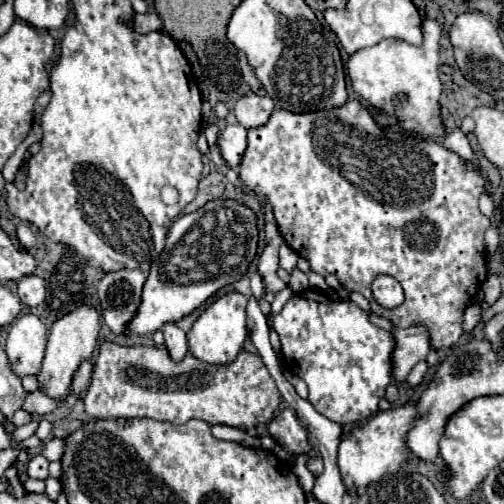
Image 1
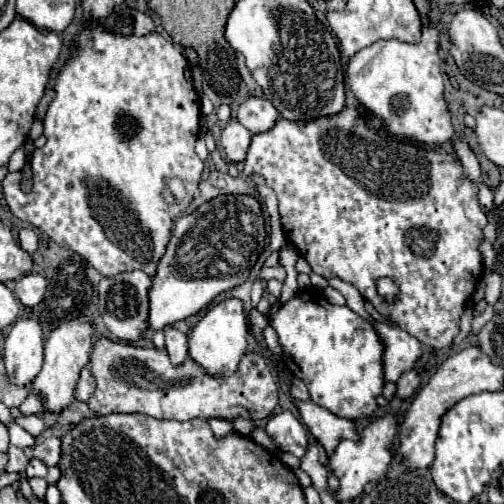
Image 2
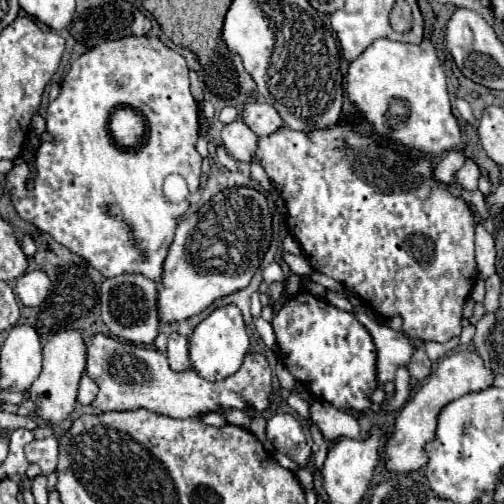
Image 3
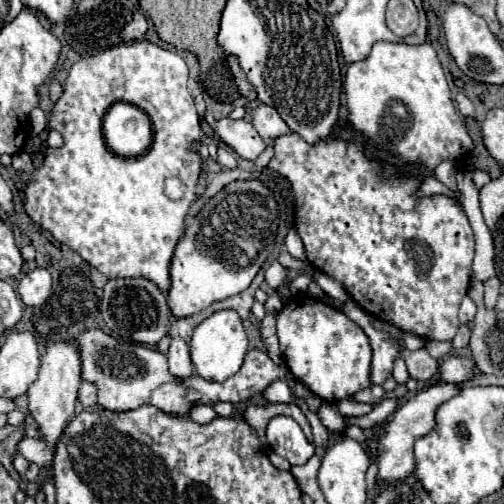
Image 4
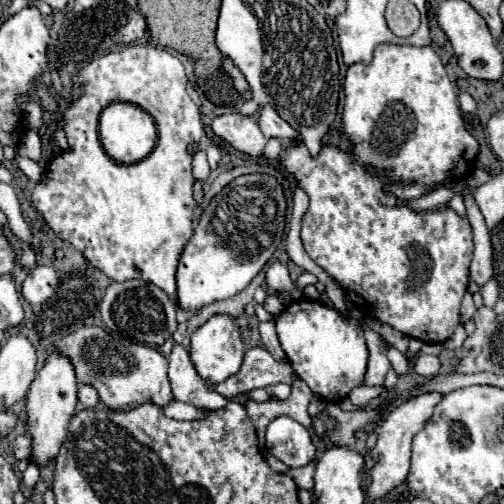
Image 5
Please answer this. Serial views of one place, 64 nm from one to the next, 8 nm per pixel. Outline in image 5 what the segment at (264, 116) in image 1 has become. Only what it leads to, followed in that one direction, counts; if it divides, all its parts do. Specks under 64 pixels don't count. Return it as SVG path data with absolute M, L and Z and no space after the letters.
M272 106L260 108L258 124L260 124L264 136L268 136L268 138L280 138L280 140L288 138L288 140L292 140L292 138L298 136L298 132L286 120L282 120Z

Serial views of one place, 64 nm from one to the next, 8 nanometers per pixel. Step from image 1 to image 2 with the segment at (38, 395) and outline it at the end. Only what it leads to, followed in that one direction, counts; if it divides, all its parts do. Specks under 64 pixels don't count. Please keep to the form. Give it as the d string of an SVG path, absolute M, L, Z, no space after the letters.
M28 394L28 398L20 404L20 412L22 414L42 414L44 412L44 404L36 394Z

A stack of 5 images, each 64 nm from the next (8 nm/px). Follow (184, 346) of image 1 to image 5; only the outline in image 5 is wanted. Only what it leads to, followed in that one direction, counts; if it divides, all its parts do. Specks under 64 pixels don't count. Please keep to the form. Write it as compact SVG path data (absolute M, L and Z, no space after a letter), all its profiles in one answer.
M176 344L168 360L170 360L168 378L172 384L174 400L186 402L198 408L208 408L208 410L224 408L228 400L216 390L208 388L208 384L198 376L188 352L182 346Z

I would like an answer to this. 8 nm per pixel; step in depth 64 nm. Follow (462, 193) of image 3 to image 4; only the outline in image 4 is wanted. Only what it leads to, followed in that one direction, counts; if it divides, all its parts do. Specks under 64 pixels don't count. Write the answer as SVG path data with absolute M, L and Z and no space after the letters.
M431 176L423 180L416 194L418 197L431 196L434 194L444 194L451 198L454 197L454 193L450 189L446 188L444 184Z

